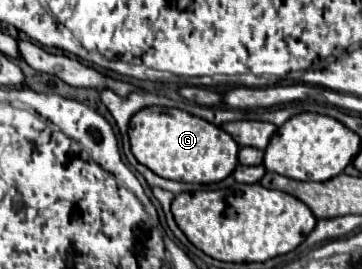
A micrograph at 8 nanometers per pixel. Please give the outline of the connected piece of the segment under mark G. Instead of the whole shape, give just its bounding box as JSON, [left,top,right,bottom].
[128,109,238,185]

